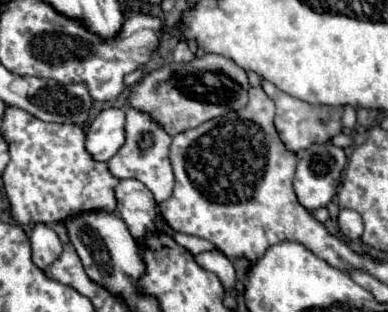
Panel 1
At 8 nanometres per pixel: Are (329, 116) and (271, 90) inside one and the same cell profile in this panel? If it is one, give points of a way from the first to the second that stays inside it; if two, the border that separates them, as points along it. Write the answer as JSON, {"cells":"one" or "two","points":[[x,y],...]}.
{"cells":"one","points":[[273,92]]}

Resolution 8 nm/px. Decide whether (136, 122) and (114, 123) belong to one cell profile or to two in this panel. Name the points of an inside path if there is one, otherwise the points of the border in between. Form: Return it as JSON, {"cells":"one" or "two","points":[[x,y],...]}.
{"cells":"two","points":[[107,162],[125,144],[125,109]]}

